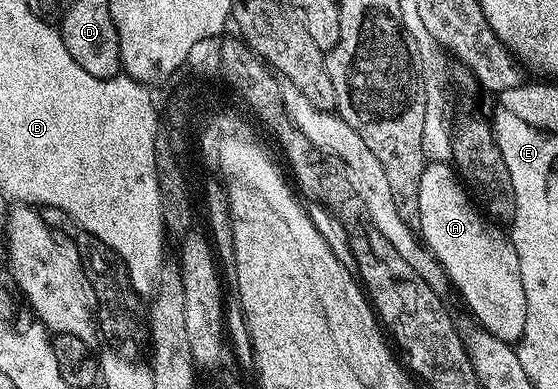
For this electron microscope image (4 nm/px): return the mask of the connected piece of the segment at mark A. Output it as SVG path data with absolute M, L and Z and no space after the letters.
M442 161L425 164L422 183L418 187L418 224L423 244L440 260L451 288L460 292L461 299L476 316L475 322L479 328L485 329L499 341L519 342L526 327L526 291L522 291L522 267L518 267L518 251L512 245L509 234L505 230L503 233L499 224L493 223L477 208L451 164Z

